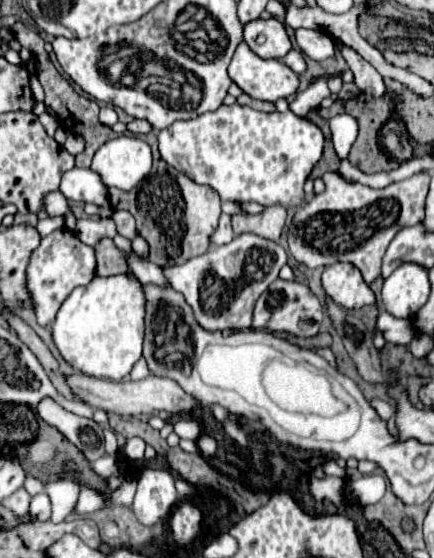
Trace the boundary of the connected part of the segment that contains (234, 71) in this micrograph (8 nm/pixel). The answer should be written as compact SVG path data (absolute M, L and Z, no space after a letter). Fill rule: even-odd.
M242 41L228 67L230 79L252 99L276 101L296 93L300 81L280 59L260 59Z

